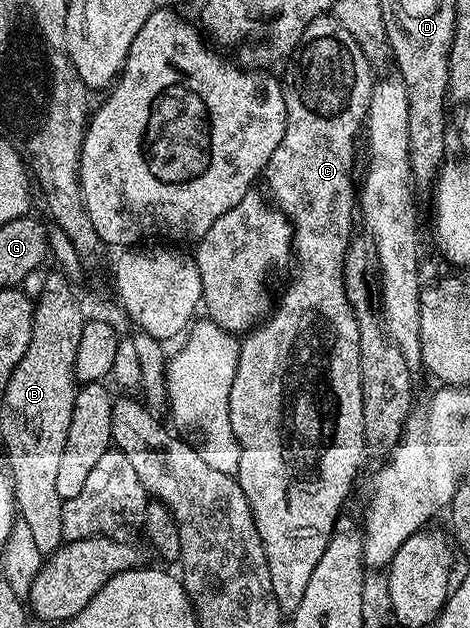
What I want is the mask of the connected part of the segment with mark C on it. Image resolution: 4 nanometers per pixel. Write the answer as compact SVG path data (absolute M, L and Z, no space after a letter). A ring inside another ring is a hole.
M322 16L311 20L311 24L305 26L305 31L301 37L301 44L299 49L296 51L295 57L292 59L293 67L289 70L289 75L283 78L283 89L285 92L285 107L287 108L287 124L285 125L285 131L283 132L283 140L279 140L279 148L275 148L275 152L271 152L271 160L266 164L263 171L263 183L265 182L264 189L267 191L268 197L271 199L274 206L278 210L282 210L287 217L289 217L289 223L293 226L293 252L295 255L295 266L297 262L297 275L290 280L285 286L285 291L281 294L281 299L276 299L275 305L272 307L271 313L262 321L260 324L253 327L252 330L248 331L240 339L240 350L238 352L237 360L237 371L234 376L234 383L231 384L230 390L230 424L234 430L235 440L238 441L239 446L239 464L238 470L235 475L239 488L243 488L243 496L247 496L247 500L251 506L251 512L253 513L253 519L255 520L255 528L259 532L259 540L263 544L263 552L267 556L267 568L271 572L271 588L275 591L277 597L277 603L279 608L283 612L292 612L295 608L299 608L299 600L303 600L303 592L307 589L307 584L311 580L311 572L315 572L315 564L319 564L319 556L323 556L323 552L327 548L327 544L331 540L333 535L333 529L337 523L337 519L342 517L343 511L341 510L345 506L345 501L349 498L349 493L353 490L353 481L357 478L357 469L361 466L361 457L367 454L367 447L365 445L365 429L363 428L363 384L361 383L361 365L359 364L359 328L357 327L357 321L353 315L353 309L351 304L347 300L347 292L345 291L345 253L349 251L349 244L351 239L354 237L355 231L353 231L353 214L355 218L355 211L359 206L359 194L355 189L353 190L353 157L357 154L357 133L362 133L363 127L366 125L366 114L368 112L368 104L371 100L373 83L375 81L375 74L369 67L369 58L365 55L366 48L355 36L351 36L351 32L347 32L347 28L343 28L343 24L339 24L339 20L332 16Z

